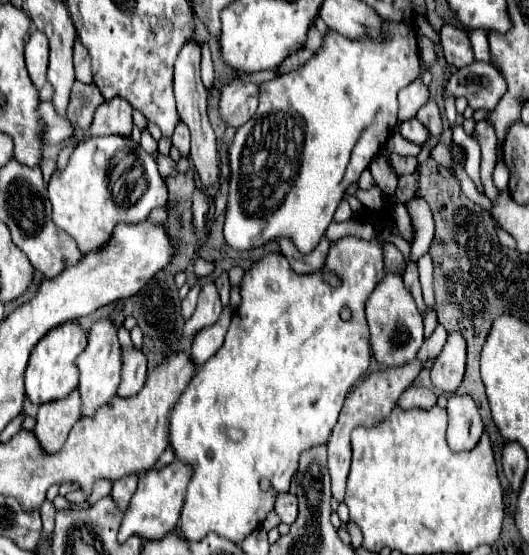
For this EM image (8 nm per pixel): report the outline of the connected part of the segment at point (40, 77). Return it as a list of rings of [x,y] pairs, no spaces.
[[[32,31],[30,39],[26,43],[26,67],[28,75],[38,91],[40,101],[52,99],[52,87],[46,79],[46,67],[48,67],[48,39],[40,31]]]

